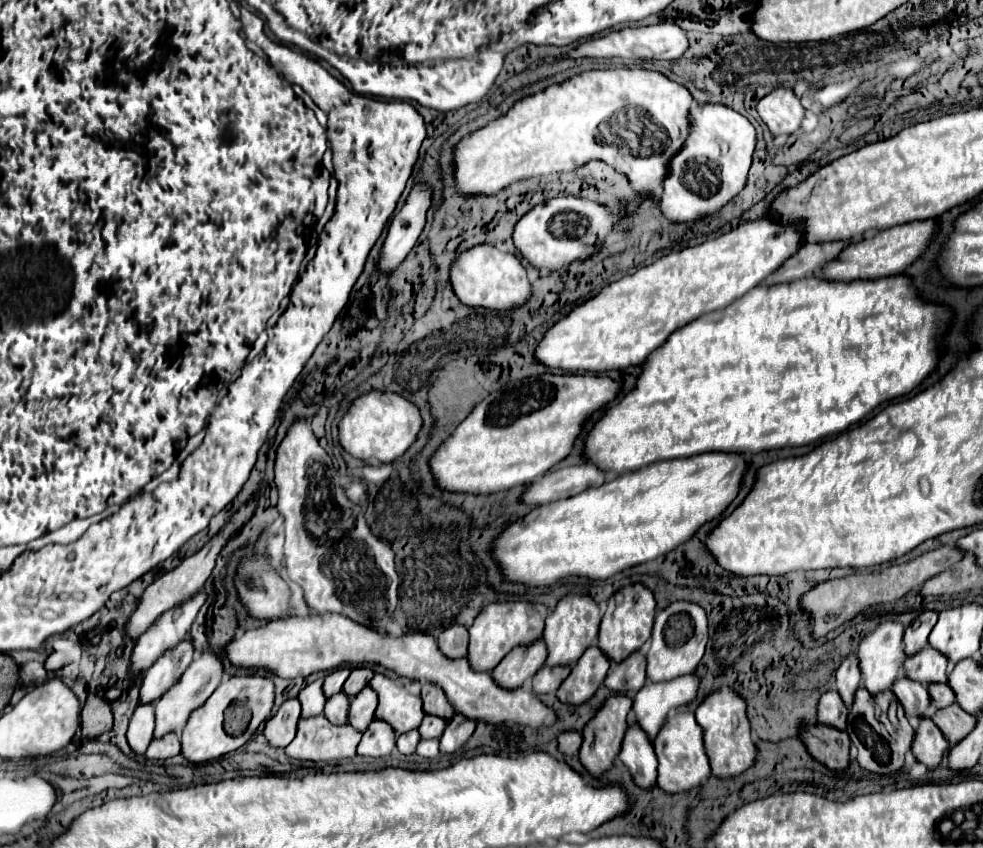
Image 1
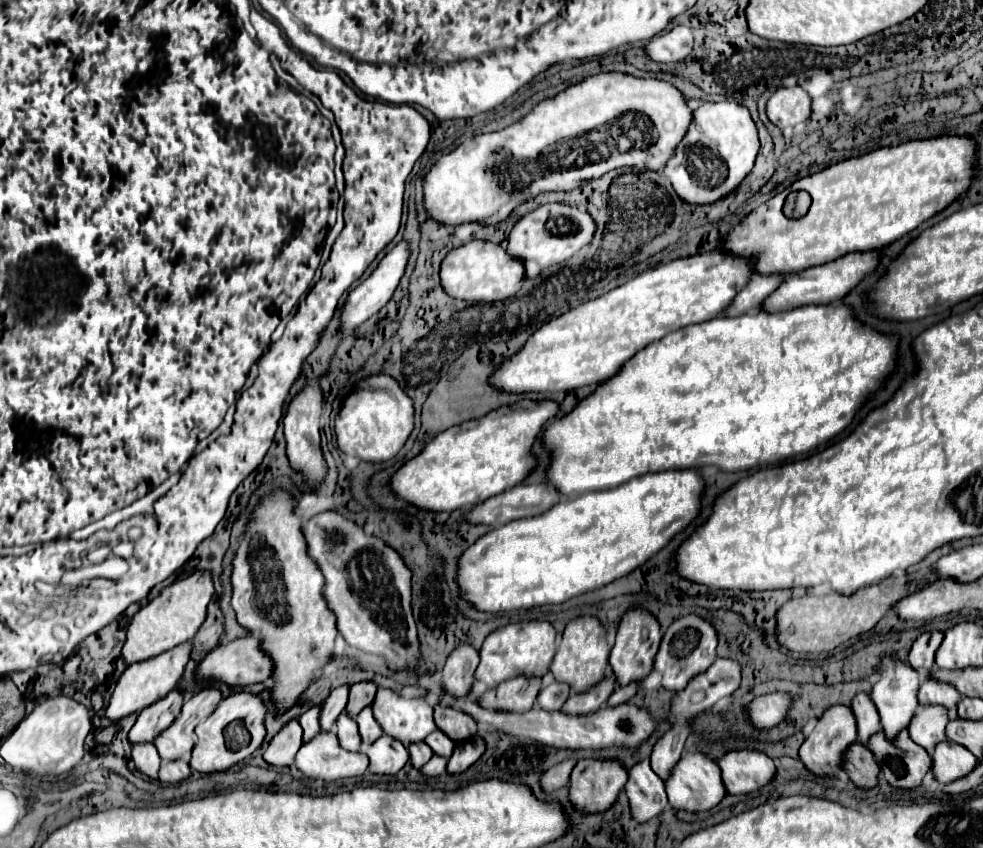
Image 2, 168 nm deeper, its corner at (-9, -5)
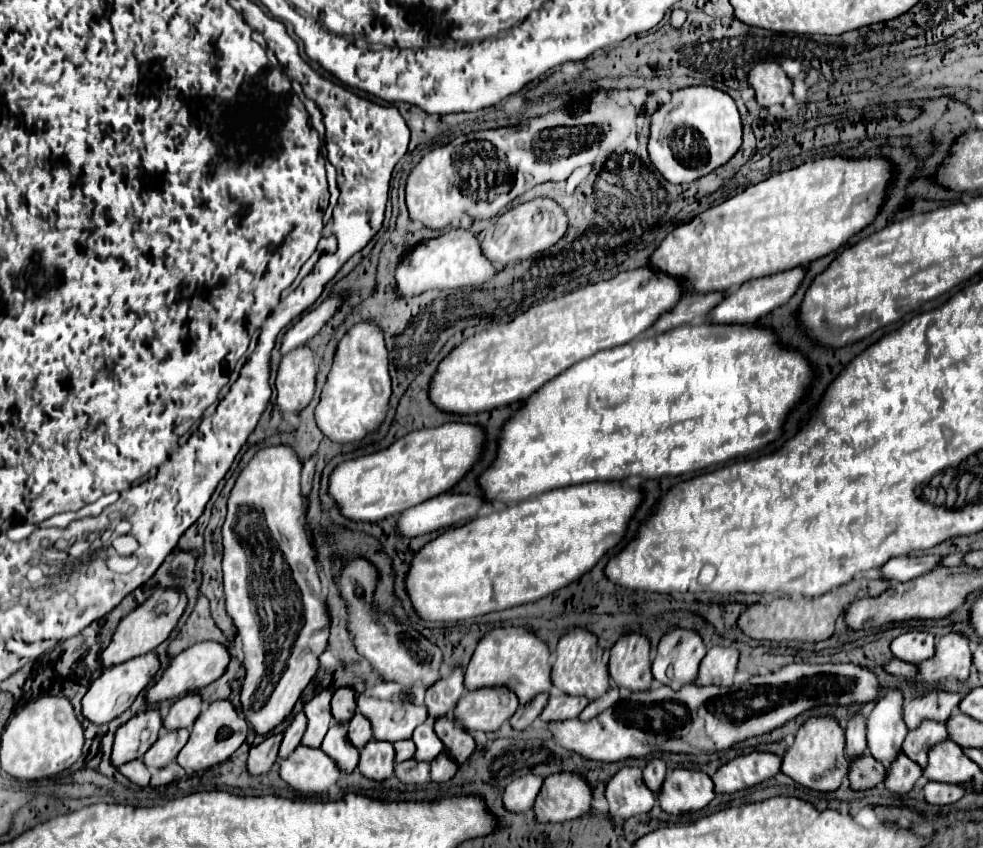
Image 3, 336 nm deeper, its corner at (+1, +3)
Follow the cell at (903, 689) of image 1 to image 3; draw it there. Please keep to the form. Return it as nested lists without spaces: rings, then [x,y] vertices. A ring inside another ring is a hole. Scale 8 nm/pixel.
[[[922,722],[920,728],[908,732],[908,736],[904,740],[904,746],[902,746],[902,752],[912,762],[918,762],[920,768],[924,768],[926,766],[926,754],[928,754],[928,750],[934,744],[944,742],[946,738],[948,738],[948,732],[946,732],[946,726],[944,724]]]

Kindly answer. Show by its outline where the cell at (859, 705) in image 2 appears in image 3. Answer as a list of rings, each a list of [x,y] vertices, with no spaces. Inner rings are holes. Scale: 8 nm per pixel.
[[[858,714],[846,726],[846,756],[856,760],[866,754],[866,720]]]

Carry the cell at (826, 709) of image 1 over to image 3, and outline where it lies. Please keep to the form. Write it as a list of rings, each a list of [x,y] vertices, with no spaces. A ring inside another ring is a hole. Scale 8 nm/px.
[[[810,718],[808,722],[804,722],[804,726],[798,730],[794,744],[790,746],[788,754],[782,760],[782,774],[792,778],[794,782],[802,784],[804,788],[816,790],[816,792],[832,792],[840,788],[842,778],[848,774],[848,760],[844,756],[844,730],[840,728],[840,724],[834,718]]]

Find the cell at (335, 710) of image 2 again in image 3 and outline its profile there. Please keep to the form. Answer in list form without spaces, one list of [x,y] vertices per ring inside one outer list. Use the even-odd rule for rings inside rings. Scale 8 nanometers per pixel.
[[[324,690],[304,706],[304,714],[308,718],[308,728],[306,728],[306,734],[300,744],[306,744],[306,746],[320,746],[322,744],[322,740],[332,724],[330,698],[332,698],[332,692]]]

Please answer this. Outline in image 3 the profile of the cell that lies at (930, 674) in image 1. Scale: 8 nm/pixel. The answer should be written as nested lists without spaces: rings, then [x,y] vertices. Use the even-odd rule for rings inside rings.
[[[928,692],[920,698],[914,698],[912,702],[904,704],[902,718],[906,722],[906,728],[914,730],[924,720],[934,720],[934,722],[946,724],[948,718],[956,712],[960,700],[962,700],[962,696],[956,692]]]

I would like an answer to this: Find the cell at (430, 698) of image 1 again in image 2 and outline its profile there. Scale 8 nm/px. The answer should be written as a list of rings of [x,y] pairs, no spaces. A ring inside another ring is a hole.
[[[440,704],[434,706],[434,722],[454,742],[468,740],[476,734],[476,722],[456,708],[444,708]]]

